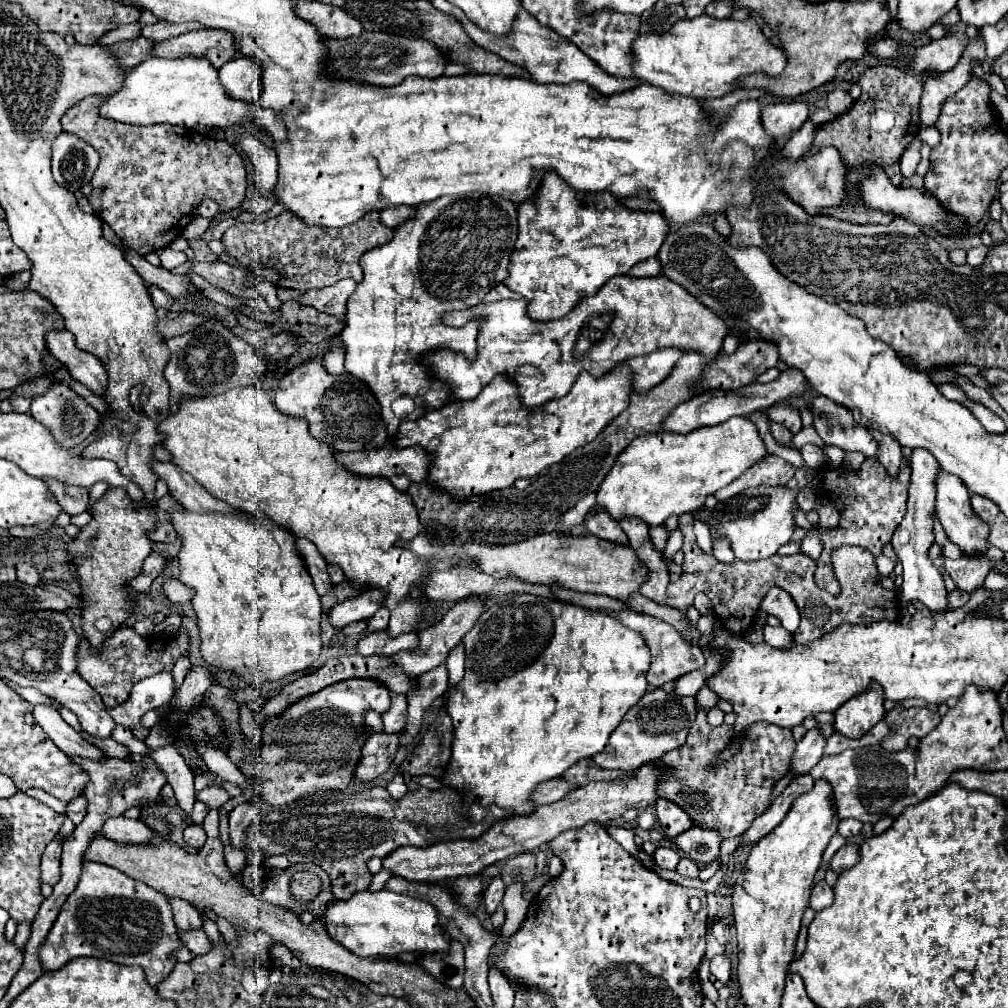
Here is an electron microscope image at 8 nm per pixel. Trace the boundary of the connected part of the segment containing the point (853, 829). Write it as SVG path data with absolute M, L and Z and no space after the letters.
M842 819L840 825L838 825L838 833L844 837L844 839L852 839L860 833L862 829L862 821L856 821L856 819Z

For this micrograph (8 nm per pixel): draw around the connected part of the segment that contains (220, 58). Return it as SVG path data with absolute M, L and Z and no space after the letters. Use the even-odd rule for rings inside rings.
M200 29L190 31L178 37L164 39L152 47L154 57L182 59L182 57L204 57L216 69L234 57L234 39L230 33L222 33L220 29Z

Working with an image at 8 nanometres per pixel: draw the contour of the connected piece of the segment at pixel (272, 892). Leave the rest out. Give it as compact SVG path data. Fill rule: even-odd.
M290 869L282 871L280 875L276 877L270 877L270 879L264 879L264 889L262 889L262 901L266 903L272 903L272 905L278 905L286 911L292 911L300 915L300 905L296 901L290 901L290 893L288 893L288 881L290 881Z

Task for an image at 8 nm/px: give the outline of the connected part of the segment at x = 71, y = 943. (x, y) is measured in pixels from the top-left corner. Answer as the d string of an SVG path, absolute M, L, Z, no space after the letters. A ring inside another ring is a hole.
M86 861L82 865L82 875L80 875L76 889L68 895L66 903L60 909L58 919L54 921L54 925L46 937L46 943L40 949L40 957L42 957L44 969L48 969L48 971L62 969L68 961L72 961L76 957L100 957L100 959L108 959L118 965L138 965L144 969L148 983L152 987L156 987L162 979L166 979L170 975L170 969L176 963L174 953L178 947L180 947L180 941L176 935L176 925L172 919L166 895L154 891L152 887L148 887L142 881L130 879L128 875L124 875L122 871L118 871L114 867L108 867L104 863ZM152 959L162 961L162 971L152 969Z

